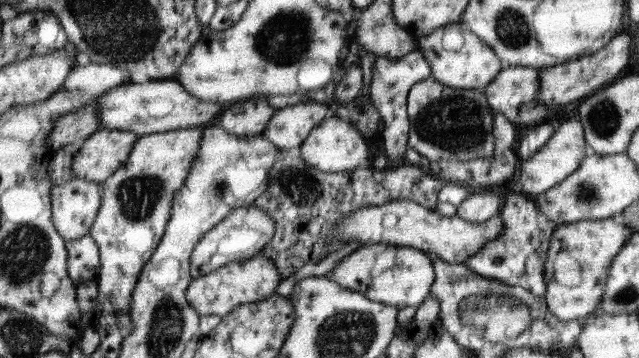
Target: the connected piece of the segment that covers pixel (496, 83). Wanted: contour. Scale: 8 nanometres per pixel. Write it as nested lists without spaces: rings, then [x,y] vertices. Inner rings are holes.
[[[509,67],[502,69],[496,78],[484,88],[487,101],[494,112],[504,115],[514,124],[536,127],[549,122],[550,116],[554,116],[558,110],[539,106],[539,90],[541,88],[539,79],[540,70],[529,67]]]

